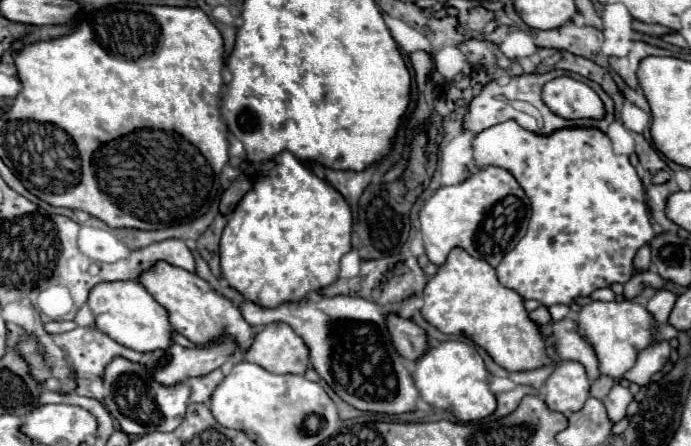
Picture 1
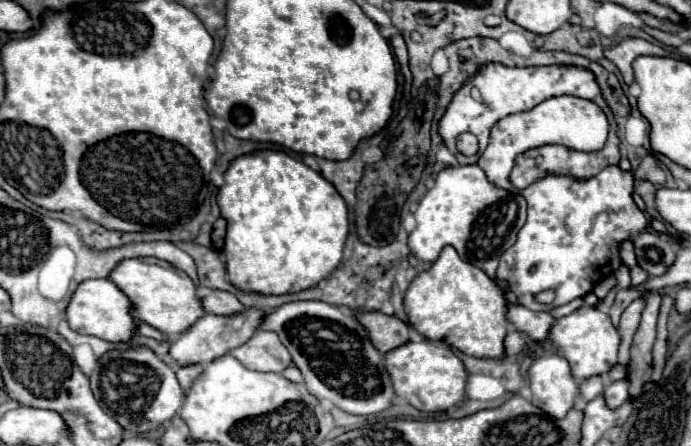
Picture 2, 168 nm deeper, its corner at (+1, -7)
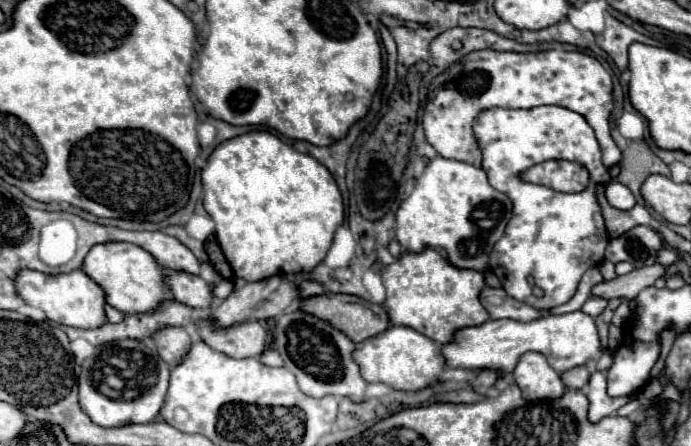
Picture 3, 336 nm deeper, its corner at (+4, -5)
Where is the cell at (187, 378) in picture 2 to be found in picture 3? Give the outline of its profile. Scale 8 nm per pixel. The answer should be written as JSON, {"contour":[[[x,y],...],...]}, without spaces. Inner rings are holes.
{"contour":[[[164,328],[154,336],[156,346],[160,348],[158,354],[160,358],[164,358],[164,362],[168,362],[170,366],[178,366],[182,364],[182,360],[186,358],[186,354],[190,352],[192,340],[188,336],[188,332],[184,332],[184,328]]]}

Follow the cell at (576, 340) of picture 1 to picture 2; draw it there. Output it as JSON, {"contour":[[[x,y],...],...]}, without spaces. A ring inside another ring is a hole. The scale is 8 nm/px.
{"contour":[[[507,304],[507,320],[515,330],[527,332],[527,336],[537,342],[547,338],[549,328],[555,322],[549,312],[533,312],[521,304]]]}

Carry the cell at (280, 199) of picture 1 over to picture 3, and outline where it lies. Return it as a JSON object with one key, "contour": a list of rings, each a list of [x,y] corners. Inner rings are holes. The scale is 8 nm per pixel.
{"contour":[[[248,132],[216,146],[208,158],[208,166],[202,170],[202,186],[204,208],[216,222],[218,244],[234,276],[248,282],[314,270],[326,258],[334,232],[344,222],[342,194],[328,168],[320,166],[316,158],[296,152],[270,132]]]}

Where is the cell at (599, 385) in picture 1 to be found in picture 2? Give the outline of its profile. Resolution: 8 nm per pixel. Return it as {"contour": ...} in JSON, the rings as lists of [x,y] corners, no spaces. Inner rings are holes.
{"contour":[[[591,376],[591,378],[587,378],[587,380],[581,380],[581,384],[579,384],[579,396],[581,396],[581,400],[585,400],[585,402],[593,400],[593,398],[599,396],[601,392],[603,392],[603,384],[601,384],[601,378],[599,378],[599,376]]]}

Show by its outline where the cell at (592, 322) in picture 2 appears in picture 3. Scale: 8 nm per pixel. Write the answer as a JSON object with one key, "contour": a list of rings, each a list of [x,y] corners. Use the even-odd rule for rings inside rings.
{"contour":[[[582,310],[562,314],[562,316],[542,316],[532,322],[518,320],[488,320],[482,326],[464,328],[456,334],[452,344],[442,346],[442,354],[446,358],[446,366],[450,368],[492,368],[498,374],[510,374],[520,356],[536,350],[548,358],[548,364],[556,372],[566,372],[576,366],[584,366],[588,360],[598,360],[604,350],[600,348],[598,328],[592,316]]]}

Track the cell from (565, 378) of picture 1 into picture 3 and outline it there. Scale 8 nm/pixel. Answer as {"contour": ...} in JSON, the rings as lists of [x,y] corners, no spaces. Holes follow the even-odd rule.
{"contour":[[[528,352],[520,358],[514,380],[526,400],[556,400],[566,392],[562,376],[552,370],[546,356],[540,352]]]}

